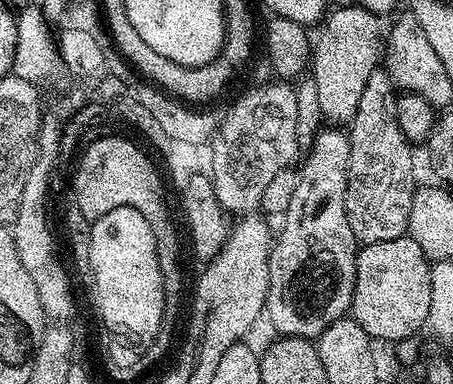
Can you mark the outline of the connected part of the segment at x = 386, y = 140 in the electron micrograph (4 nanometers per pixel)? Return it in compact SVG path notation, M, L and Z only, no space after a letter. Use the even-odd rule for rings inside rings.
M376 70L349 121L347 141L351 149L345 214L349 218L349 230L353 230L360 245L408 235L409 210L413 210L417 187L415 156L411 153L412 141L407 140L401 126L397 126L396 95L397 89L386 71Z

